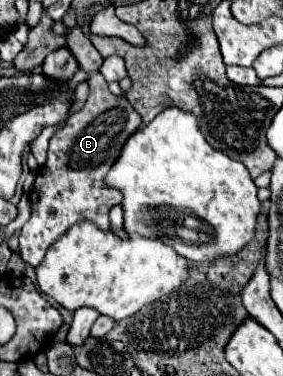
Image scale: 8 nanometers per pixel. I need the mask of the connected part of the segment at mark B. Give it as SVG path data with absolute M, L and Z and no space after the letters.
M82 26L70 28L68 48L76 56L80 68L88 74L90 94L82 110L74 112L66 122L66 128L58 130L50 138L48 160L36 174L36 184L32 190L32 214L20 232L20 256L24 262L38 266L48 248L68 232L80 220L94 222L100 230L110 230L108 212L112 206L120 204L122 194L114 188L106 188L102 184L110 164L118 158L118 148L126 142L126 136L140 126L140 114L128 104L124 96L114 96L108 90L104 76L100 74L100 66L104 56L94 48L88 36L82 32Z

